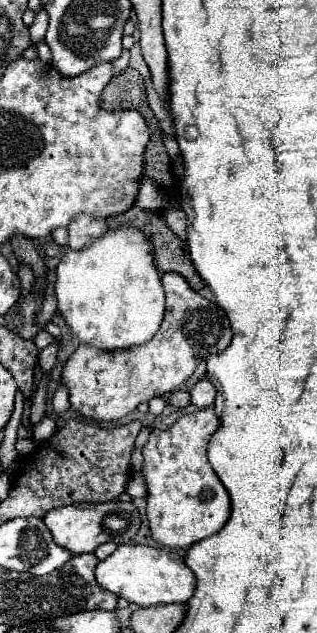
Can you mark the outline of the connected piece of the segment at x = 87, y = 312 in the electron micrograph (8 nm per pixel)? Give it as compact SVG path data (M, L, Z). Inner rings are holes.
M134 226L108 228L90 246L84 246L82 250L68 248L60 258L56 274L58 310L78 342L100 350L124 350L148 342L158 332L164 318L166 296L160 282L160 272L154 264L154 246L142 230Z

